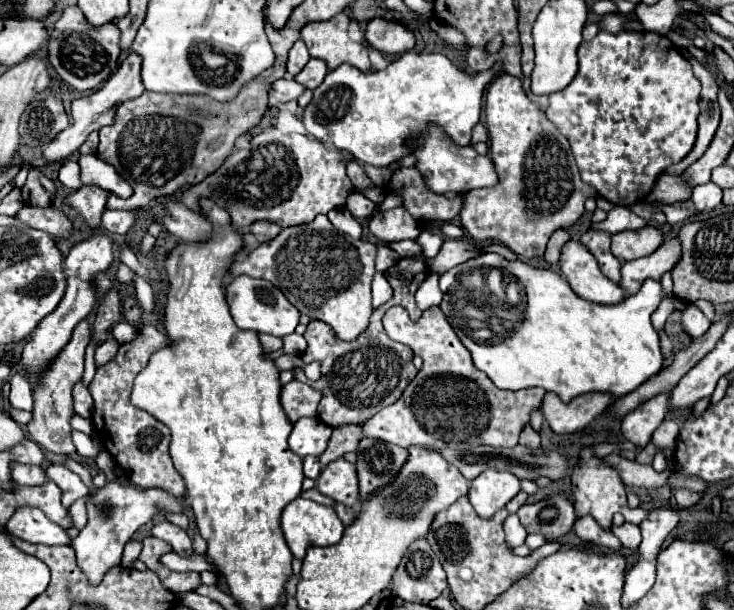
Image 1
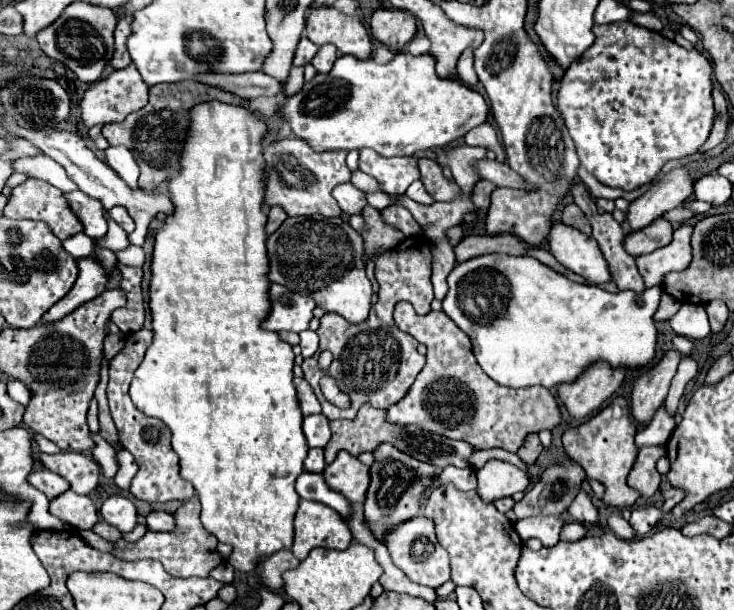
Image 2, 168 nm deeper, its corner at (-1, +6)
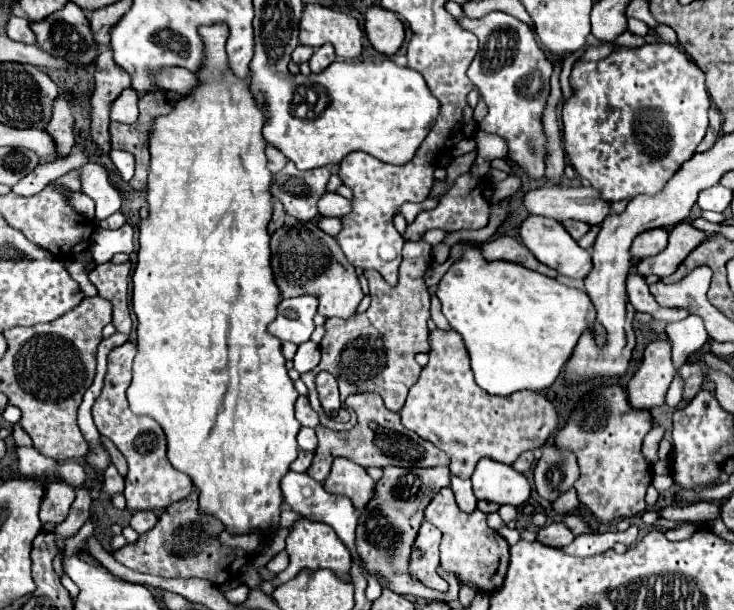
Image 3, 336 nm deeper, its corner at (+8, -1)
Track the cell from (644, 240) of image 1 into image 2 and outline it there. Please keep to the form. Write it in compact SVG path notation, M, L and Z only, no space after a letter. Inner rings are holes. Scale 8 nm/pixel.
M659 217L649 227L627 235L625 249L633 257L639 257L639 255L647 255L659 247L665 247L671 239L673 239L673 225L667 219Z

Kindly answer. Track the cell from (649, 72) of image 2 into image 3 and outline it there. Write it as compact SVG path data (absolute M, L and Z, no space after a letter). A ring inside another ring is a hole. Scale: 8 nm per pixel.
M614 42L592 44L574 62L570 86L572 96L562 102L566 158L578 176L586 178L600 192L600 198L608 202L660 192L678 166L690 160L708 130L710 98L704 74L674 44L656 42L640 48L618 46Z

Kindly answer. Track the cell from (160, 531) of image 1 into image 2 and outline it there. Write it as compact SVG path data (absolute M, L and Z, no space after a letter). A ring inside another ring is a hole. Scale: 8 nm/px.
M151 511L147 515L147 527L151 531L171 531L175 527L175 519L171 513L165 511Z

